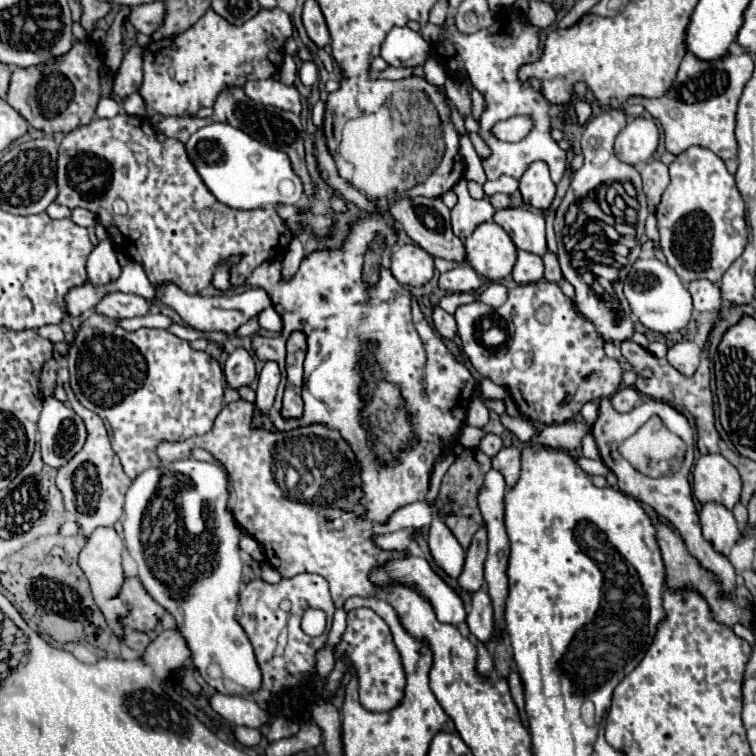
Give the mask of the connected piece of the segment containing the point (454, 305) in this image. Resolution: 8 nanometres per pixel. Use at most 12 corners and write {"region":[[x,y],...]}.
{"region":[[448,293],[444,295],[438,305],[454,313],[462,303],[482,299],[474,293]]}

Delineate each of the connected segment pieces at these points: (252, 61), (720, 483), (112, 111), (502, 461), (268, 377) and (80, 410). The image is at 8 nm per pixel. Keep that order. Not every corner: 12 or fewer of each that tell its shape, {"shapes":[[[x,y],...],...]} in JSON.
{"shapes":[[[212,9],[144,49],[146,105],[194,117],[280,71],[290,15]],[[720,453],[702,455],[692,471],[700,503],[732,509],[742,481]],[[104,97],[98,103],[98,117],[116,117],[122,111],[116,99]],[[502,447],[492,467],[504,475],[506,485],[518,477],[518,449]],[[264,363],[258,375],[256,407],[262,413],[274,403],[281,372]],[[58,377],[68,403],[84,419],[88,439],[56,485],[68,513],[88,537],[124,513],[132,481],[112,451],[106,427],[80,407]]]}

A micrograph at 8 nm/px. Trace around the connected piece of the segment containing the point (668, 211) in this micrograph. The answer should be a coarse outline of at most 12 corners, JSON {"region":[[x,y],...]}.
{"region":[[706,147],[670,163],[658,219],[684,283],[748,241],[734,175]]}

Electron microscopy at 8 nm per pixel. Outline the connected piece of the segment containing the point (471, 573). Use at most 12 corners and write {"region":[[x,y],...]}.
{"region":[[482,525],[458,577],[464,591],[482,587],[488,537]]}

